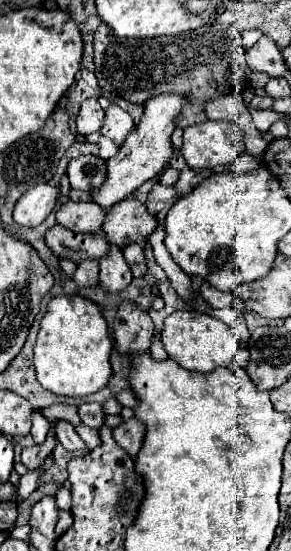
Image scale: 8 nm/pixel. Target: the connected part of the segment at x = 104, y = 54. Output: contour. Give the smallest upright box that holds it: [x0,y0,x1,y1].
[94,23,270,127]

